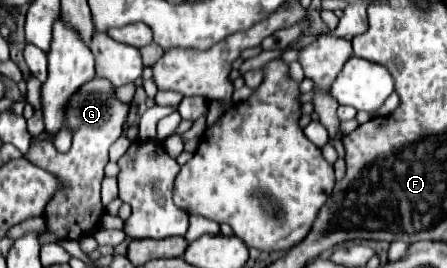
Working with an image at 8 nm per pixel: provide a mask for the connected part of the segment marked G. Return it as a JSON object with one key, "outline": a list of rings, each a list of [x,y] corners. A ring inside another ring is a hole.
{"outline":[[[94,78],[90,84],[82,84],[76,92],[76,98],[70,100],[70,114],[66,116],[66,126],[72,130],[72,146],[66,154],[60,154],[50,140],[32,142],[30,150],[24,154],[32,164],[54,172],[62,182],[68,184],[68,190],[60,190],[44,208],[42,216],[46,222],[46,232],[38,234],[40,246],[58,242],[58,240],[78,240],[84,234],[92,234],[106,214],[106,208],[100,200],[100,182],[104,178],[104,166],[108,162],[108,148],[122,134],[124,122],[130,110],[130,102],[116,98],[114,86],[108,80]]]}

